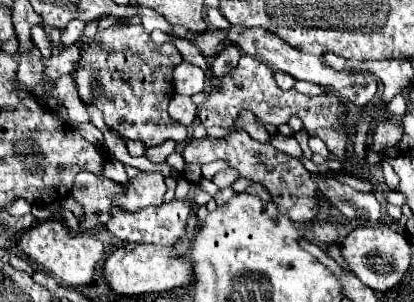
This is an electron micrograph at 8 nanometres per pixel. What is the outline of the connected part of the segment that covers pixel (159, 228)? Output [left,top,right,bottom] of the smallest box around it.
[106,199,194,245]

